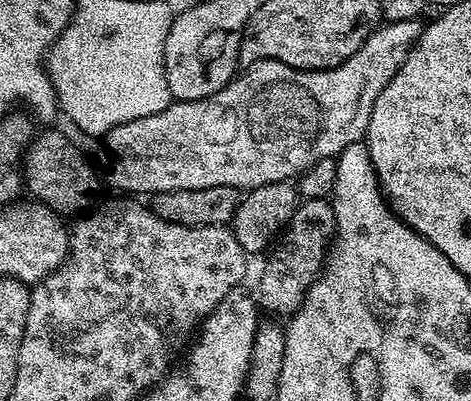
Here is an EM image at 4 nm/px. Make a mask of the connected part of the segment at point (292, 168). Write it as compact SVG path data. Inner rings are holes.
M417 18L386 21L370 32L367 40L342 66L330 70L300 70L274 58L264 58L254 66L244 67L232 82L203 100L173 100L163 112L155 112L155 116L119 124L103 138L109 153L109 182L117 190L126 190L129 196L154 196L173 193L176 189L220 185L248 192L272 182L296 179L317 161L336 159L351 144L366 137L379 92L383 92L395 72L399 72L422 29Z

